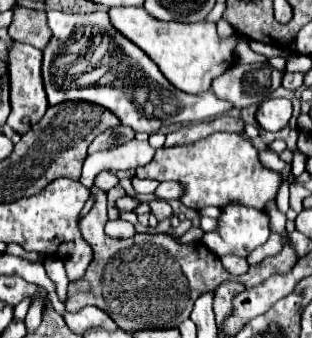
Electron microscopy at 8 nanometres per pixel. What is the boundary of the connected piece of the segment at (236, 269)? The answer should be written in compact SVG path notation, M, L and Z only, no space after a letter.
M224 255L224 257L220 257L220 261L232 275L242 275L248 267L248 261L244 257L238 257L238 255Z

